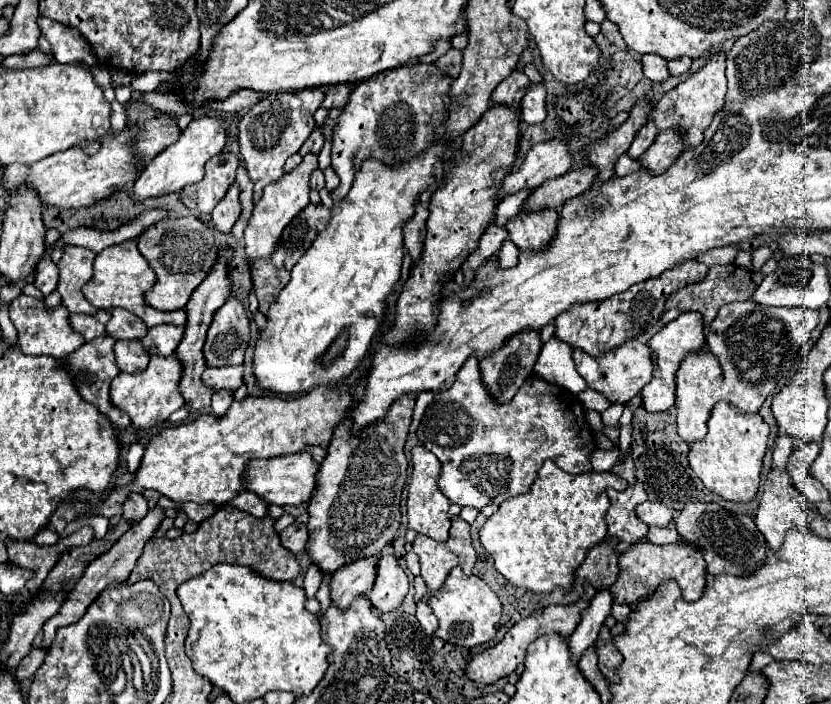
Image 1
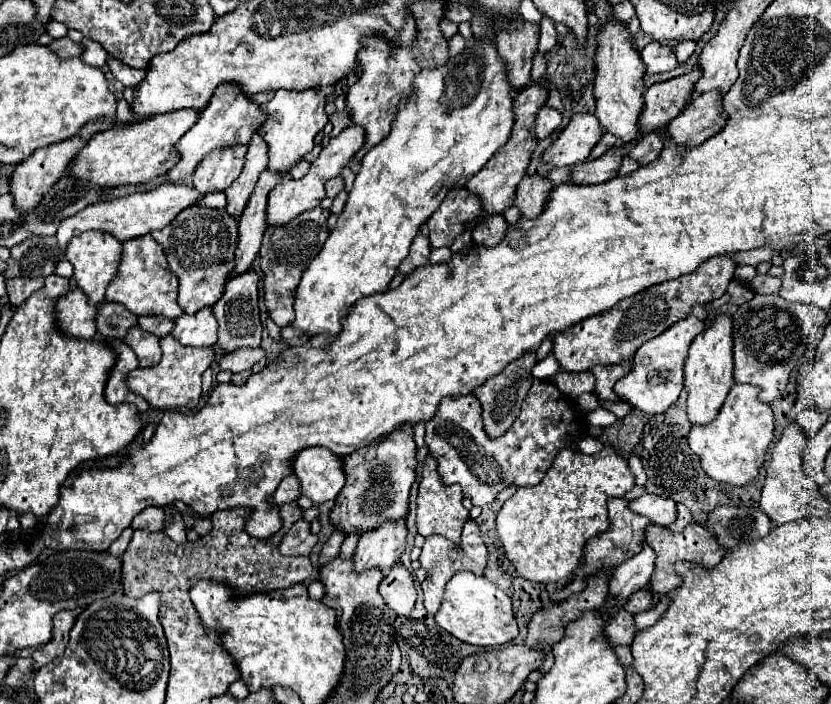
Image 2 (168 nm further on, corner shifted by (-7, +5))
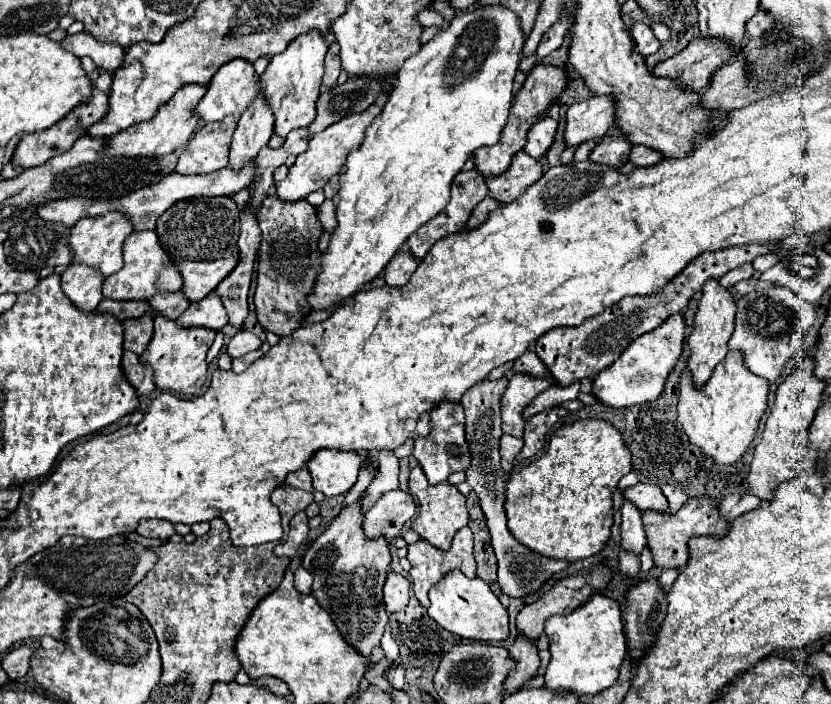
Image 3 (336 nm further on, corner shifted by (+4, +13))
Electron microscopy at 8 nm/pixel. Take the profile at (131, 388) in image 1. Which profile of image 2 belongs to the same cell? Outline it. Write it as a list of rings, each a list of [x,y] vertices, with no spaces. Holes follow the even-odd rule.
[[[166,335],[160,339],[162,347],[162,359],[158,365],[148,367],[148,369],[134,369],[128,375],[128,389],[134,391],[136,395],[144,397],[150,407],[156,409],[174,409],[180,413],[190,413],[202,395],[202,373],[210,367],[214,359],[214,349],[212,347],[184,347],[172,339],[172,335]]]

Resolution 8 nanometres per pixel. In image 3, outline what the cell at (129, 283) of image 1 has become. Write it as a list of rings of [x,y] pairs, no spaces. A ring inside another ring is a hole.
[[[135,231],[131,239],[125,239],[123,245],[125,265],[103,281],[103,297],[109,299],[151,299],[157,291],[179,291],[183,287],[183,277],[173,265],[169,255],[159,245],[155,231]]]

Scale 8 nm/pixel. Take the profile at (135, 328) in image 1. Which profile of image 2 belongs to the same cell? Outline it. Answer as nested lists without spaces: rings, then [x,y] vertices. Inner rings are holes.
[[[154,315],[152,317],[138,317],[140,329],[144,329],[144,331],[156,335],[156,337],[168,335],[170,329],[172,329],[172,323],[174,321],[170,321],[170,319],[160,319],[160,317],[154,317]]]

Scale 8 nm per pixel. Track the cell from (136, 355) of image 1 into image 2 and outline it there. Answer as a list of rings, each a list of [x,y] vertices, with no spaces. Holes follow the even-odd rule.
[[[132,327],[132,331],[124,337],[124,343],[138,355],[140,367],[152,367],[160,361],[160,345],[156,335],[140,331],[140,327]]]

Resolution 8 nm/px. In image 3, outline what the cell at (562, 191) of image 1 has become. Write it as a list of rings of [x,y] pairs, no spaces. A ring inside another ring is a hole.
[[[611,127],[603,139],[597,143],[597,147],[591,151],[591,161],[609,165],[609,167],[623,167],[629,161],[629,153],[633,149],[633,143],[627,141],[619,127]]]

